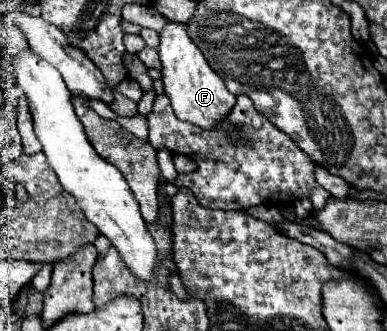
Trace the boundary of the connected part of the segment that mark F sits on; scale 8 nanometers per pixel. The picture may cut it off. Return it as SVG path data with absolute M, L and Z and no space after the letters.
M168 21L160 31L160 61L162 61L162 83L164 91L172 101L172 109L178 119L190 121L202 129L212 129L216 121L226 117L236 103L236 97L226 89L224 81L210 69L202 51L186 35L186 23Z

